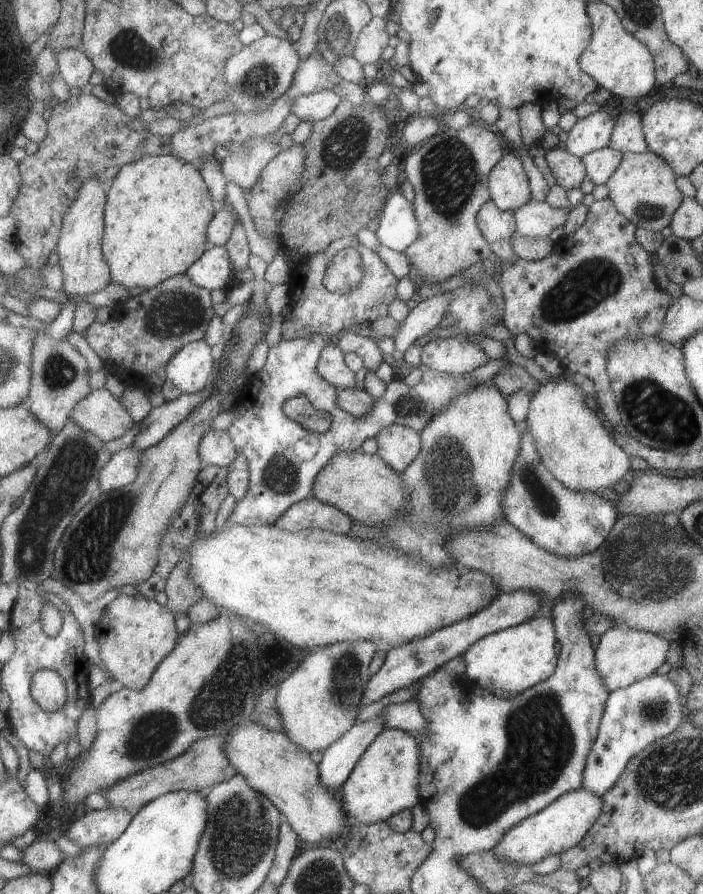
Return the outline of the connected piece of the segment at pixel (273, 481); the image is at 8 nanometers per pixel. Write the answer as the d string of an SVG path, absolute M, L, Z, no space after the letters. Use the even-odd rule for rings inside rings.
M311 333L306 336L295 336L293 339L281 339L268 348L263 366L258 372L249 376L249 380L239 387L234 404L234 421L226 430L234 442L237 454L241 453L248 466L248 487L243 498L235 501L235 506L224 523L229 525L273 525L274 522L291 506L300 500L310 498L315 475L330 462L338 451L357 451L367 438L373 438L379 430L389 425L403 425L418 433L426 422L439 409L442 409L454 396L472 389L476 384L471 378L463 378L429 370L423 373L421 380L413 387L406 386L401 378L393 378L385 385L385 390L379 398L375 398L371 408L362 416L355 418L352 414L341 410L336 405L336 390L325 382L317 372L316 364L324 346L329 344L329 336L323 333ZM303 395L313 407L313 410L330 414L331 422L324 433L305 430L299 423L287 418L282 411L282 404L291 397Z

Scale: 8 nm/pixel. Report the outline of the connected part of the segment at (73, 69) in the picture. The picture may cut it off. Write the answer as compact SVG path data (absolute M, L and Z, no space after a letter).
M67 47L55 54L59 75L73 91L88 89L88 80L95 71L87 55L78 48Z

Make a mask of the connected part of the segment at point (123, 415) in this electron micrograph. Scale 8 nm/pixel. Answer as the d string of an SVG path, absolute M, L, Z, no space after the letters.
M93 389L77 401L68 419L104 443L123 436L133 425L129 412L107 389Z

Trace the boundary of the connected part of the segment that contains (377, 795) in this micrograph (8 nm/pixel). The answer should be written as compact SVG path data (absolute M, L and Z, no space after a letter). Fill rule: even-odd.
M381 729L360 754L337 792L342 811L353 822L370 825L385 821L400 810L411 809L418 803L418 768L418 746L411 733L399 729Z

